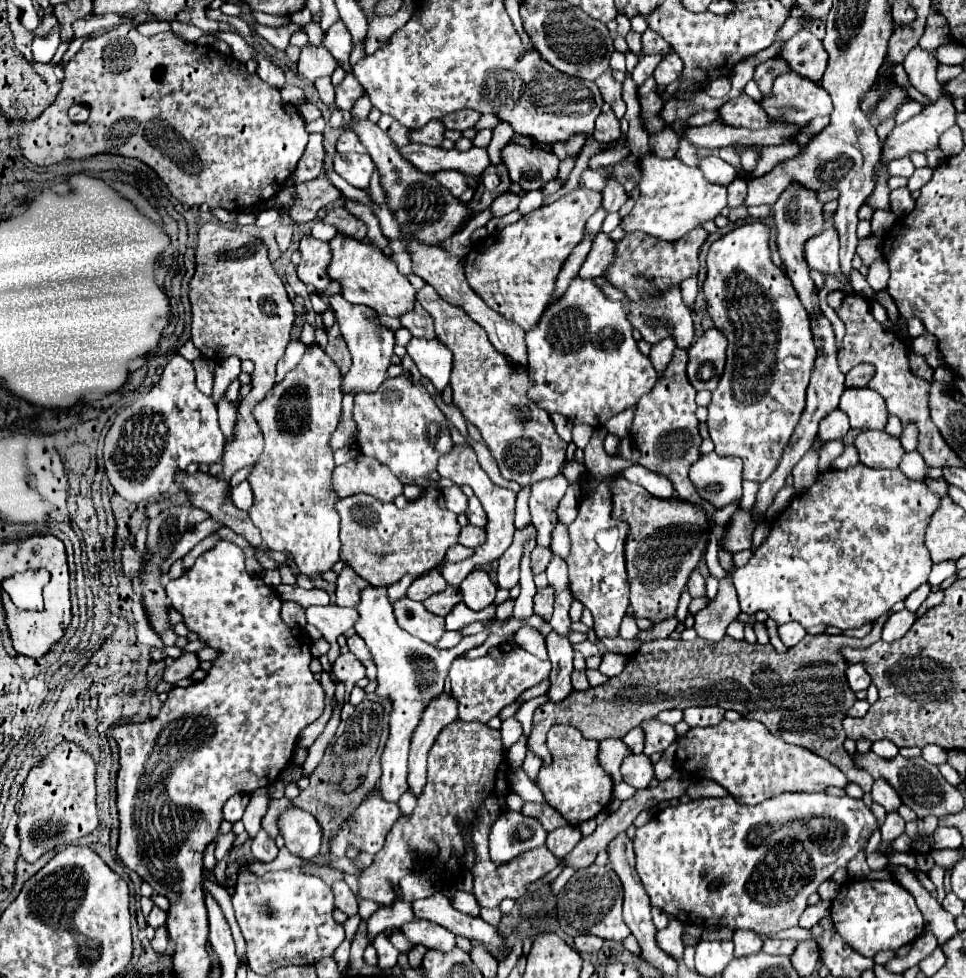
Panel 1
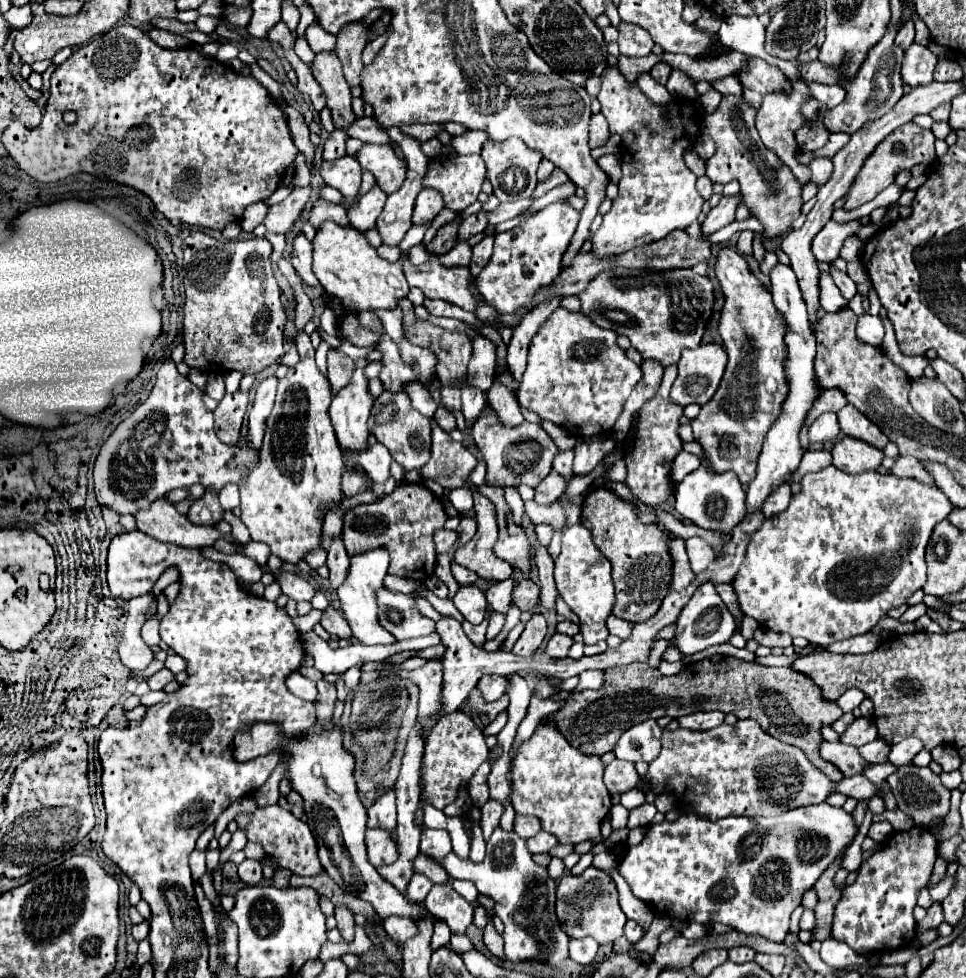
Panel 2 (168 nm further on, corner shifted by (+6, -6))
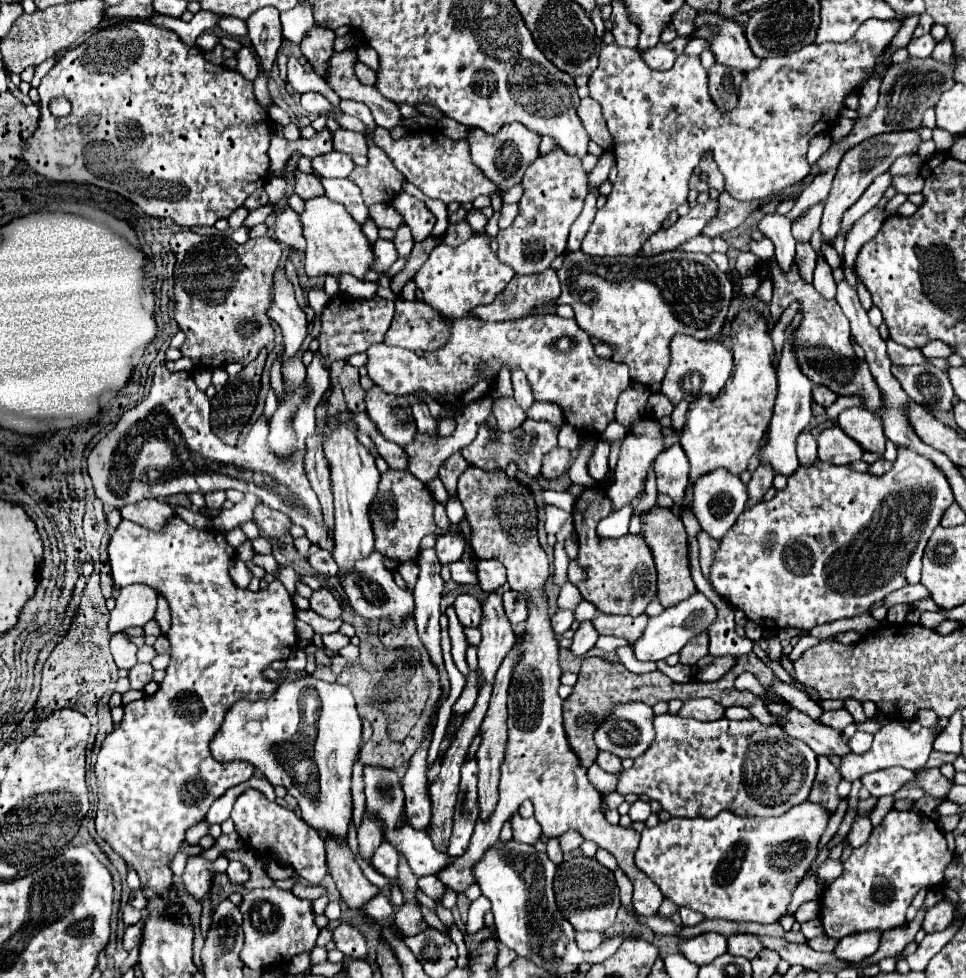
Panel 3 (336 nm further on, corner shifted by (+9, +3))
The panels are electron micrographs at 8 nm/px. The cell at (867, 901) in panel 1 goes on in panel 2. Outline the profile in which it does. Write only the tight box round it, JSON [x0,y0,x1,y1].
[832,827,938,951]

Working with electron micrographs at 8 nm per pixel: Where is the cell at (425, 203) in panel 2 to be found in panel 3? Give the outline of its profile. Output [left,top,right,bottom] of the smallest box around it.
[393,192,435,242]

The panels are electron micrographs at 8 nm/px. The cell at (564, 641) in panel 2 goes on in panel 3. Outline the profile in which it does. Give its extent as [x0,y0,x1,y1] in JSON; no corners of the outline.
[551,610,575,636]

